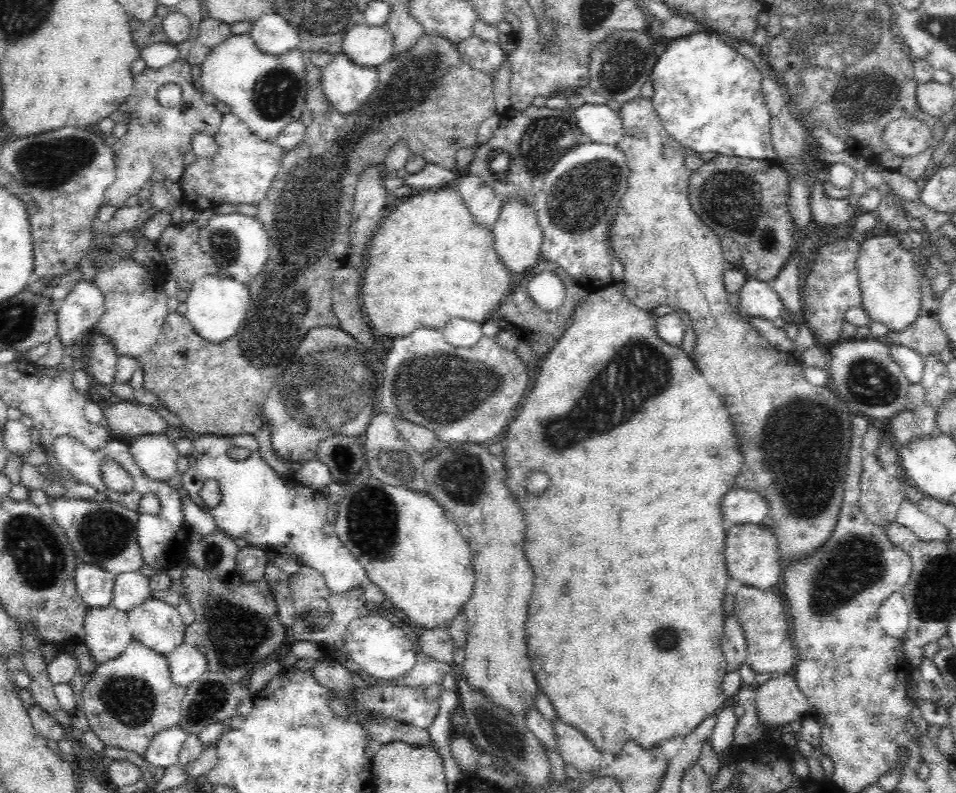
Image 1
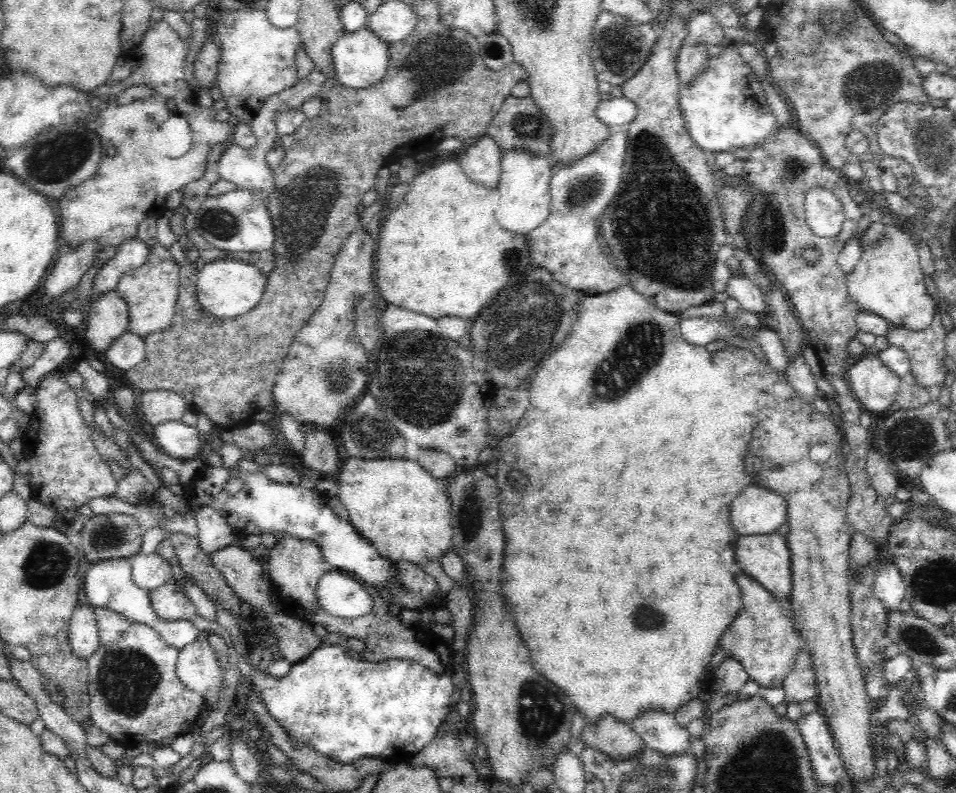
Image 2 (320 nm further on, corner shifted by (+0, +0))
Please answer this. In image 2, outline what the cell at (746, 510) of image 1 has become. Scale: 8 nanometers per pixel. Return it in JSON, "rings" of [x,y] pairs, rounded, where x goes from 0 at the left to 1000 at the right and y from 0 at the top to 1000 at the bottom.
{"rings":[[[791,610],[781,615],[766,633],[764,656],[775,676],[814,672],[823,660],[822,631],[813,622]]]}

